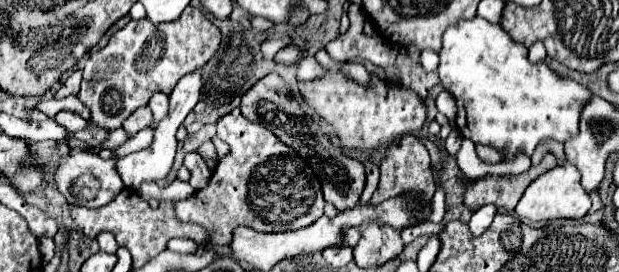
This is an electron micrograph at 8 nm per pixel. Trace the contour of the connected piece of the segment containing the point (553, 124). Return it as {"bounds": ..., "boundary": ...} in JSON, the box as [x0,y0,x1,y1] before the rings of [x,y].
{"bounds":[439,17,593,159],"boundary":[[[475,17],[475,19],[461,19],[447,27],[443,33],[443,47],[439,51],[439,77],[443,87],[459,101],[459,107],[465,115],[465,133],[473,143],[481,145],[493,145],[501,151],[505,151],[507,159],[511,159],[517,151],[523,151],[527,155],[533,153],[533,149],[543,139],[555,139],[565,141],[567,137],[577,133],[579,125],[579,113],[581,107],[593,93],[571,81],[563,79],[557,73],[553,73],[547,63],[533,65],[527,59],[527,47],[521,43],[513,43],[509,35],[499,25],[489,23],[487,19]]]}

